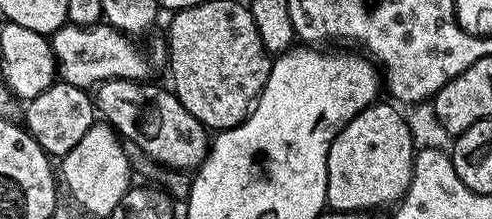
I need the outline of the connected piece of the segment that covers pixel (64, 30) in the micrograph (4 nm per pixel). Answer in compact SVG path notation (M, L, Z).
M68 23L50 34L49 40L55 56L58 80L73 87L90 90L98 86L100 81L113 79L143 81L146 78L147 61L143 58L142 51L131 42L134 40L128 34L106 23L88 27Z

